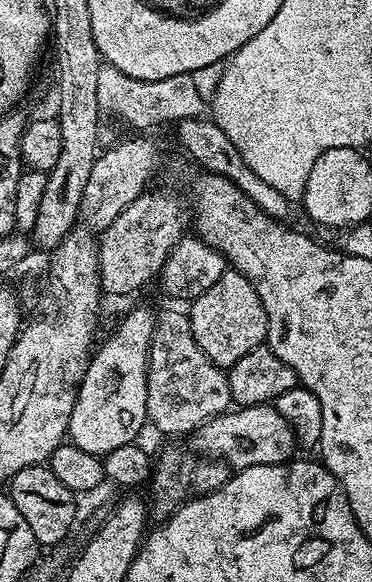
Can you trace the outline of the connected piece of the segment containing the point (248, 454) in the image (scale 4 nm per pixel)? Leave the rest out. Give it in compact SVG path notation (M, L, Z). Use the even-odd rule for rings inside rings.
M270 404L240 407L211 418L203 426L193 429L191 439L194 448L192 451L198 457L220 460L235 470L255 465L281 464L292 459L294 450L297 450L296 436L289 421Z

